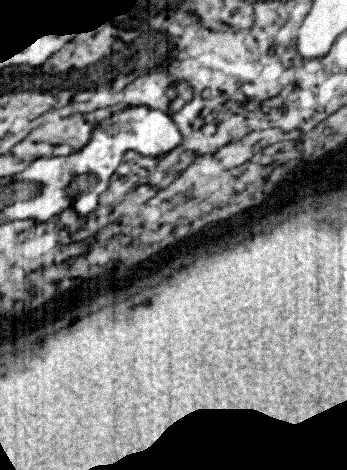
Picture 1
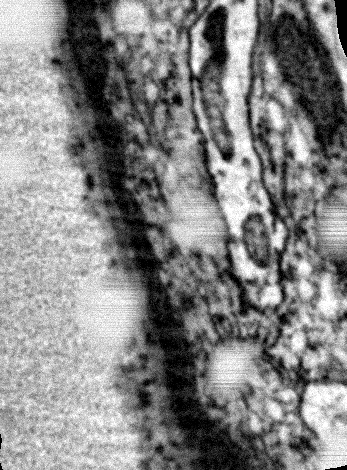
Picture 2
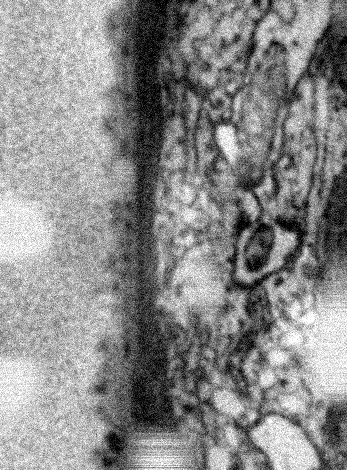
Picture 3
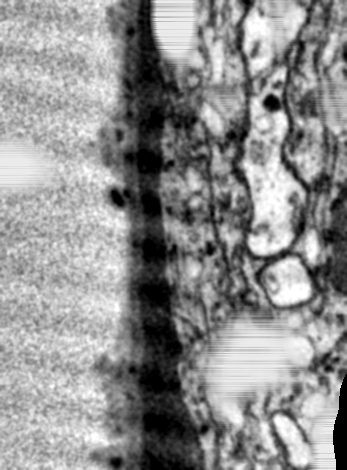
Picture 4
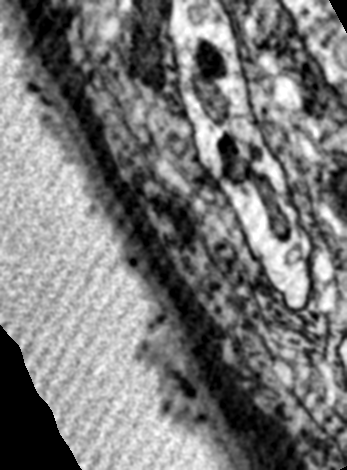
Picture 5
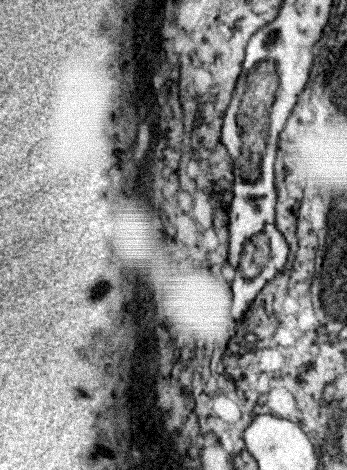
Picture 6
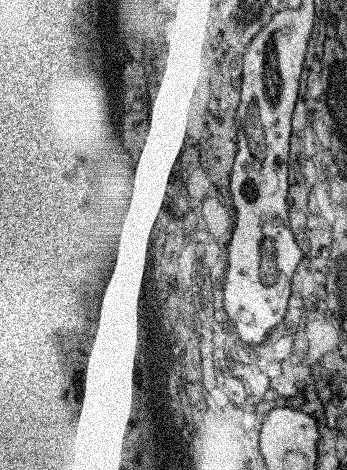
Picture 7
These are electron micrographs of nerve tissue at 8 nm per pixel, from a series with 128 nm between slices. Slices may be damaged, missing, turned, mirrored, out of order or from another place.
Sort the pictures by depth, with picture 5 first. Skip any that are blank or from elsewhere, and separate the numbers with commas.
5, 7, 2, 6, 3, 1, 4

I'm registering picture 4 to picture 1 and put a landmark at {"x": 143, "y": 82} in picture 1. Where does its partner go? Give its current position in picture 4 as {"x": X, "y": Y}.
{"x": 314, "y": 256}

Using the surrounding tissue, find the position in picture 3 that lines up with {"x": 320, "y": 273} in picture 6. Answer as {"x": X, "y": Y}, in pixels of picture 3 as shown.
{"x": 320, "y": 273}

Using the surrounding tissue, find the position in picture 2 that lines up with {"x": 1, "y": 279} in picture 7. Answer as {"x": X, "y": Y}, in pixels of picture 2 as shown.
{"x": 44, "y": 322}

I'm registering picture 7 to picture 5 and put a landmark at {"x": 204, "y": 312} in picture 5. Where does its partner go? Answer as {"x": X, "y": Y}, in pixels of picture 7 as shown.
{"x": 162, "y": 330}

